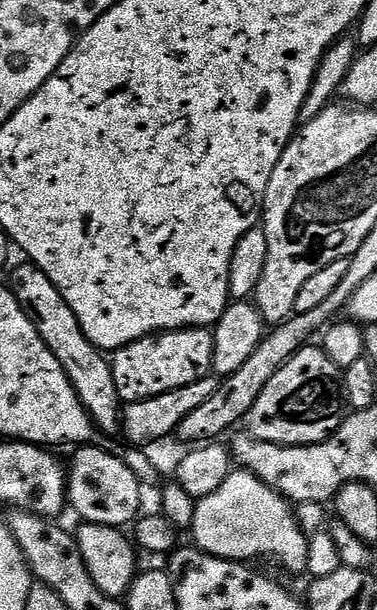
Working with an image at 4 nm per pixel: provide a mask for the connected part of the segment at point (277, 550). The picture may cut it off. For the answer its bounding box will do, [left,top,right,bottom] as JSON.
[191,468,309,574]

